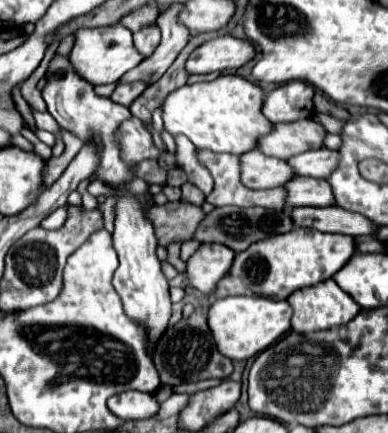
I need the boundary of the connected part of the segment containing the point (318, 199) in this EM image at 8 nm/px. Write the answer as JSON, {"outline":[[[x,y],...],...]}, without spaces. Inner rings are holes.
{"outline":[[[293,176],[285,186],[287,198],[285,206],[287,208],[297,208],[297,206],[331,206],[333,202],[333,192],[327,180],[317,180],[317,178],[305,178],[305,176]]]}

